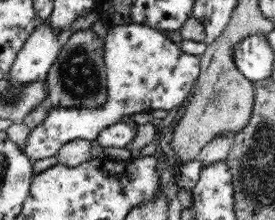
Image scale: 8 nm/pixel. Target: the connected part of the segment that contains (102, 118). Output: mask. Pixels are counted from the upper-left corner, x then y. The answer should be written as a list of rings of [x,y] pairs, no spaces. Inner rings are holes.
[[[126,24],[109,26],[104,37],[104,61],[107,73],[107,96],[101,106],[92,106],[78,109],[51,109],[45,120],[40,125],[30,130],[26,142],[21,147],[21,153],[32,162],[46,159],[56,155],[65,143],[72,140],[88,140],[91,142],[107,127],[122,121],[122,117],[136,115],[136,113],[153,112],[162,109],[170,111],[179,107],[190,97],[196,80],[201,70],[201,59],[198,55],[182,52],[179,44],[168,40],[160,30],[144,24]]]

